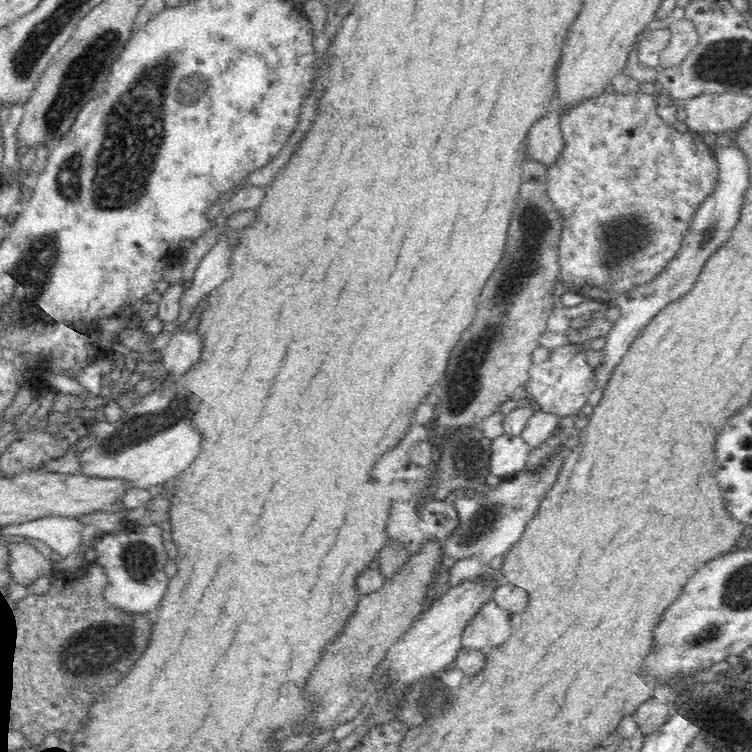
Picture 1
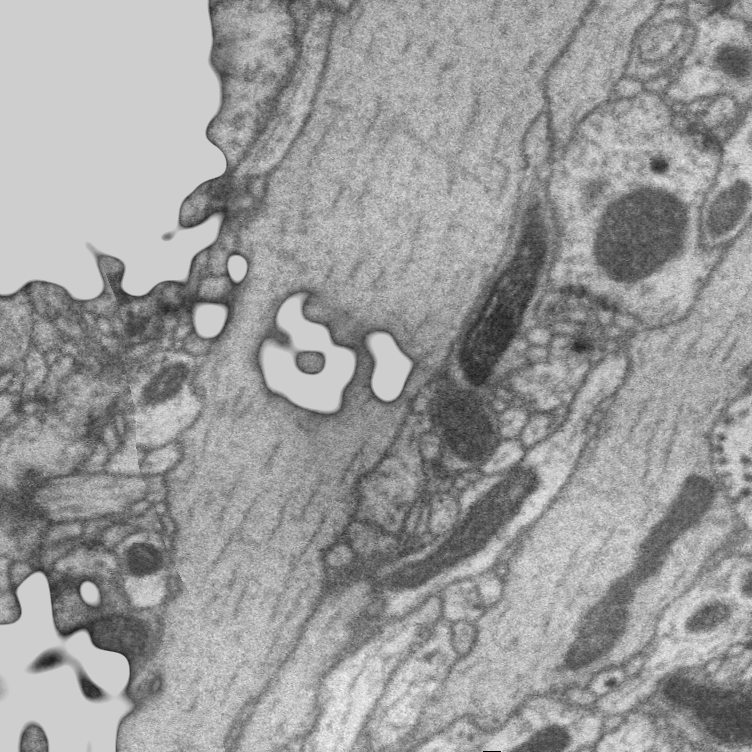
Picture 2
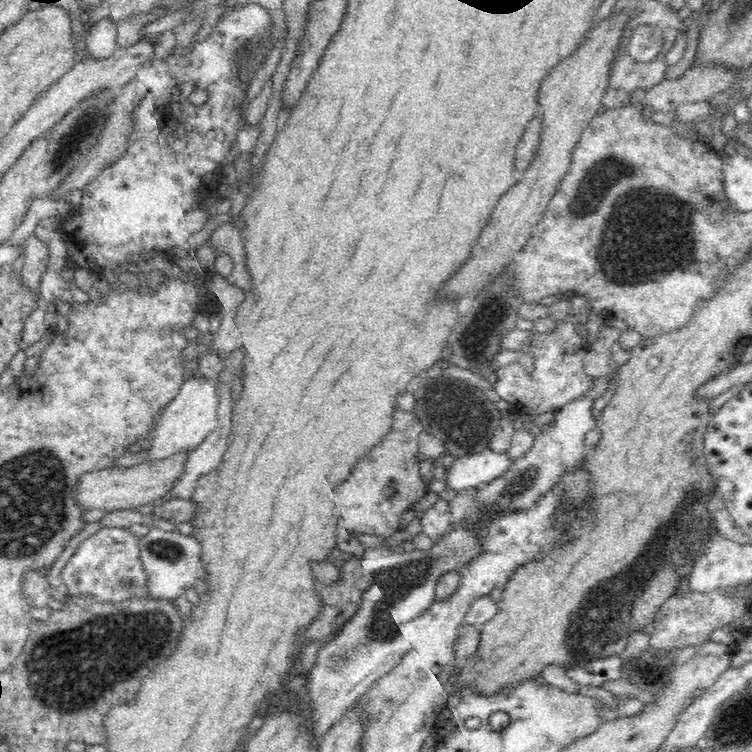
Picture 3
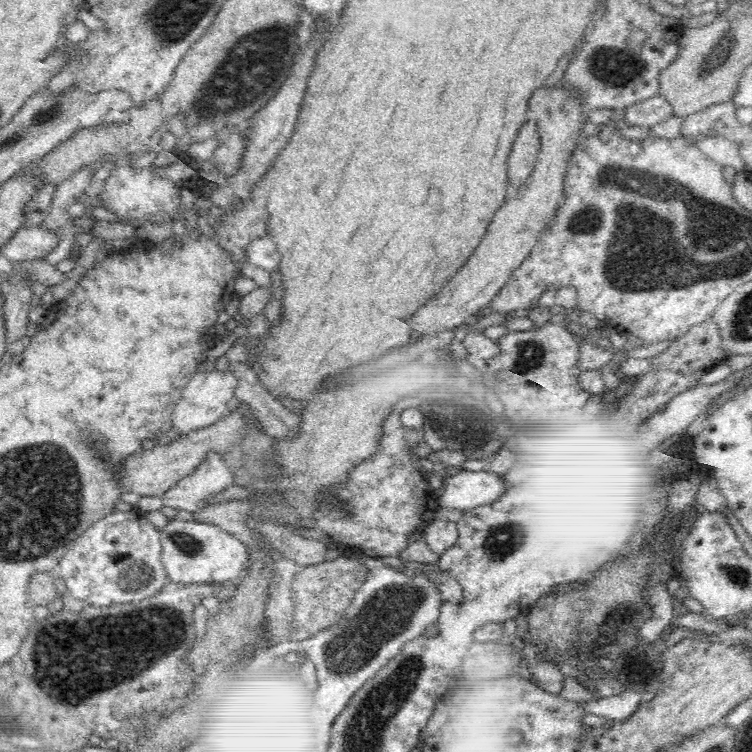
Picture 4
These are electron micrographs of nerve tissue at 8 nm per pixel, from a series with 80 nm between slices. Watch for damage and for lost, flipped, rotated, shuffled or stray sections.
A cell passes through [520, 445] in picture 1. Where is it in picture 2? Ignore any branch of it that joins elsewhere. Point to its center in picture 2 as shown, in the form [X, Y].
[508, 453]

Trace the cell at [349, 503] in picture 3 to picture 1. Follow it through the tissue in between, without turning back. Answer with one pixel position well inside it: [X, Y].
[395, 487]

